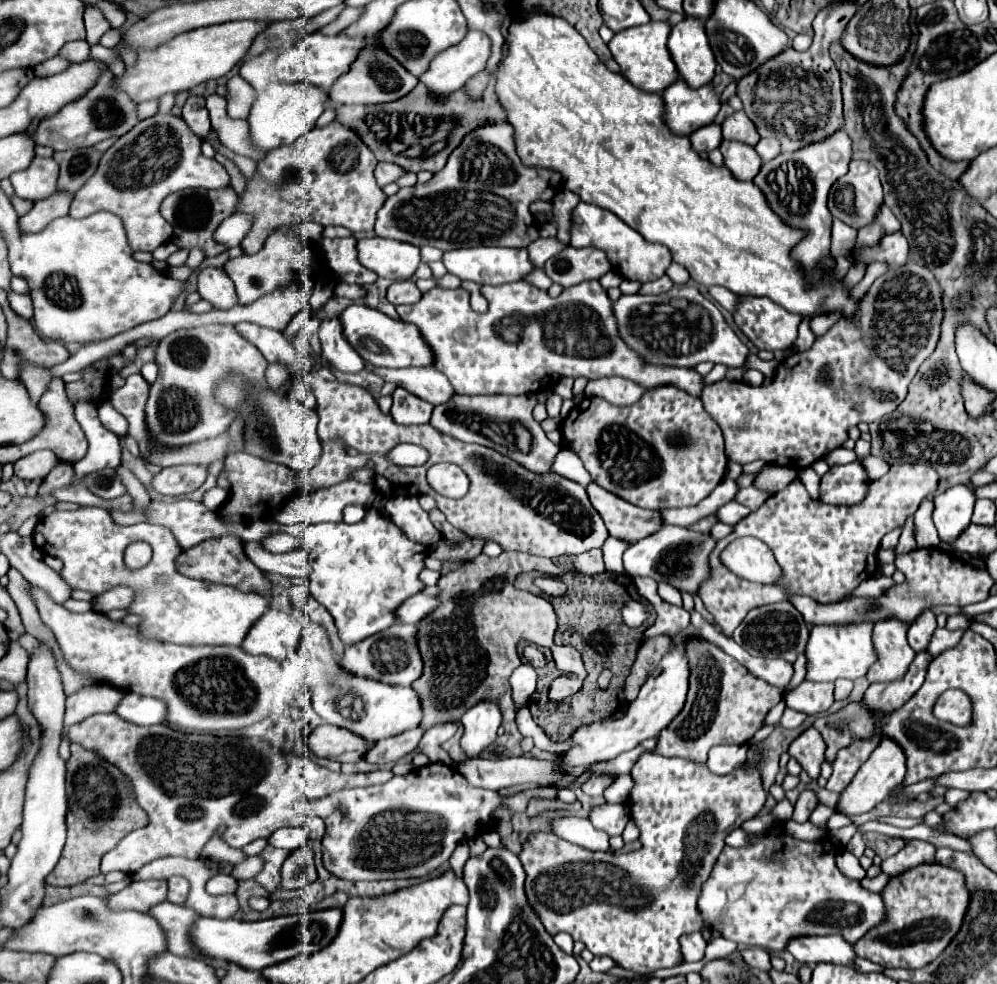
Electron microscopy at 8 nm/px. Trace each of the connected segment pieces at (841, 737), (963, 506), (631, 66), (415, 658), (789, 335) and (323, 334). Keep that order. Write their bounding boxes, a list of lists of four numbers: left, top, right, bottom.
[[813,702,873,762],[933,484,975,542],[607,22,679,94],[339,624,423,686],[733,296,803,350],[319,318,365,374]]

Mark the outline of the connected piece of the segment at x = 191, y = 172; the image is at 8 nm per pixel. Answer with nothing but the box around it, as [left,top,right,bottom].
[69,114,227,252]

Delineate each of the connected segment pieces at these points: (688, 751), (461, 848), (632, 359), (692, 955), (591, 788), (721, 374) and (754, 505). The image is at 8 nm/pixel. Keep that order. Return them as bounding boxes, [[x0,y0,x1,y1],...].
[[655,640,781,764],[449,842,469,874],[397,280,703,396],[681,932,705,962],[581,776,613,796],[703,364,727,386],[735,488,767,512]]

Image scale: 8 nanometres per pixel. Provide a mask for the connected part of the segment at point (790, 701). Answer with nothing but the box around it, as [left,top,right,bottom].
[785,682,835,714]

